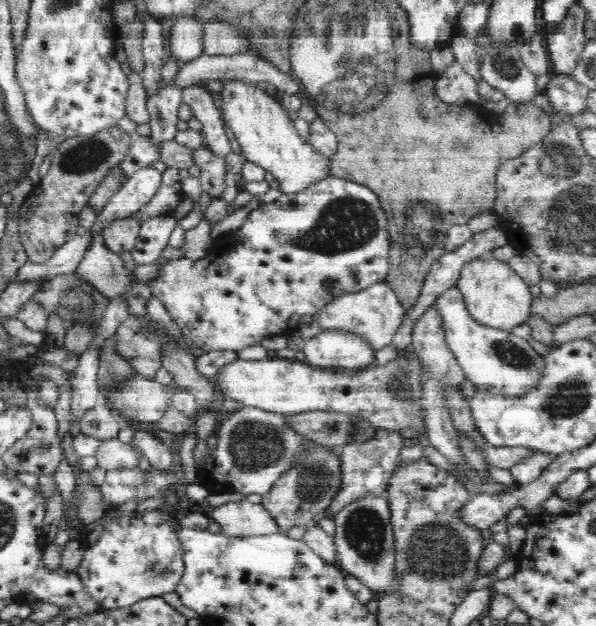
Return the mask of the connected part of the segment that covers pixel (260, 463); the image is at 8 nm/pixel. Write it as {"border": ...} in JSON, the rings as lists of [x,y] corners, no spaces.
{"border":[[[230,407],[231,418],[223,420],[219,434],[219,444],[209,456],[197,466],[199,484],[211,494],[216,492],[241,492],[241,494],[268,493],[275,481],[296,462],[296,458],[306,447],[306,437],[297,434],[287,423],[287,417],[257,408]]]}

